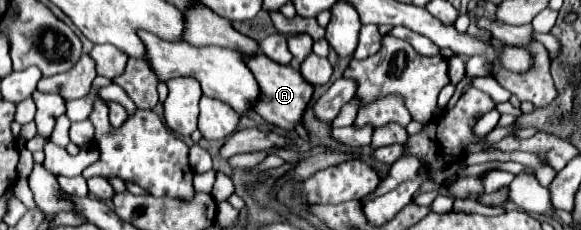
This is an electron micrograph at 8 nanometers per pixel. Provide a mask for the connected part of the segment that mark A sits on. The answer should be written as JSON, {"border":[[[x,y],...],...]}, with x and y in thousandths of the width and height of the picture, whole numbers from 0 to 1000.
{"border":[[[442,226],[439,243],[418,243],[418,270],[439,322],[439,348],[442,348],[446,400],[449,400],[432,443],[432,470],[439,470],[439,487],[453,522],[460,522],[460,530],[466,530],[466,539],[473,539],[473,548],[480,548],[480,557],[487,557],[494,574],[508,565],[511,539],[518,539],[518,504],[525,487],[528,443],[535,435],[535,409],[539,409],[535,365],[528,365],[522,348],[522,330],[515,330],[515,313],[508,296],[473,278],[470,261],[463,261],[460,243],[453,243],[449,226]]]}

